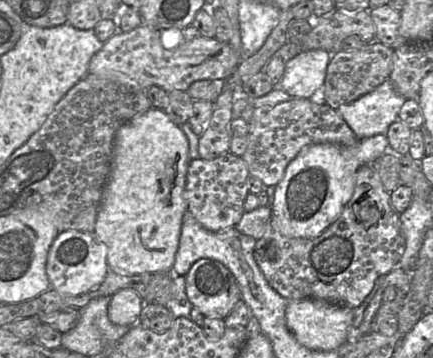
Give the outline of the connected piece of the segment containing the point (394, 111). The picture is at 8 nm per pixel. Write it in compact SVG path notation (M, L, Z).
M388 79L373 91L351 103L341 105L337 111L354 131L358 139L386 134L389 126L398 120L406 98L399 94Z

